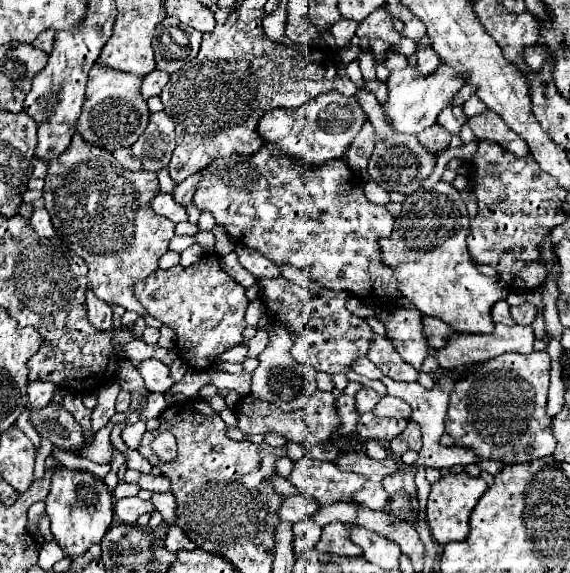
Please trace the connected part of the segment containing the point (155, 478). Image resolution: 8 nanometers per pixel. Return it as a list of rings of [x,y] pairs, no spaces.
[[[140,473],[138,477],[138,485],[140,489],[148,489],[148,491],[170,491],[170,483],[168,477],[164,475],[152,475],[152,473]]]

